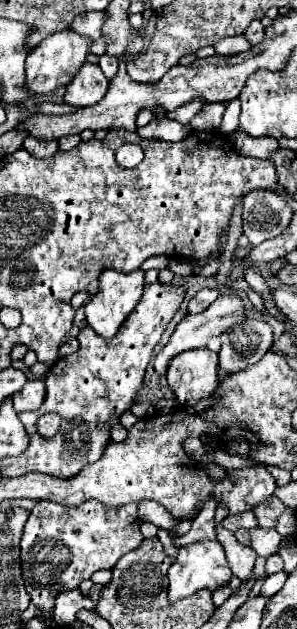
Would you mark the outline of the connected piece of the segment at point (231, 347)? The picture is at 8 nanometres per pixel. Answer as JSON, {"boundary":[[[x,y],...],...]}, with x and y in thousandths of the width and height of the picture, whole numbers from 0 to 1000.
{"boundary":[[[825,507],[744,529],[737,580],[764,593],[805,590],[832,577],[865,577],[919,548],[919,526],[892,510]]]}

